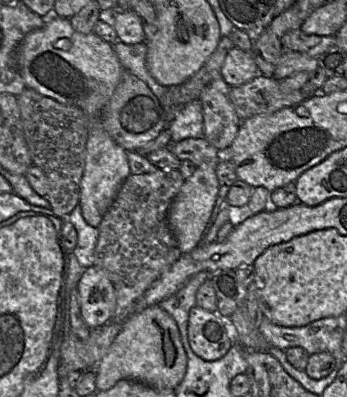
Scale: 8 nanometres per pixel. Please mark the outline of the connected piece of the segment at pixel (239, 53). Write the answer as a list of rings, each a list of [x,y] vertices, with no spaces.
[[[233,47],[227,53],[220,73],[231,87],[243,85],[258,75],[263,75],[252,54],[237,47]]]

